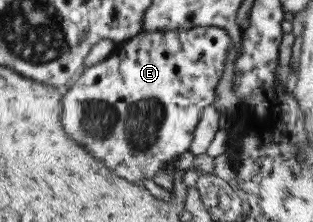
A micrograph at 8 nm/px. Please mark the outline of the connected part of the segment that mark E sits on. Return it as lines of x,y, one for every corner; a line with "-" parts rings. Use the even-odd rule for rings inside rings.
211,26
141,31
132,38
114,43
112,52
104,60
79,70
64,89
62,130
90,156
98,158
114,176
141,186
141,180
151,179
164,162
173,162
188,151
202,108
214,100
214,88
224,72
230,44
224,29

